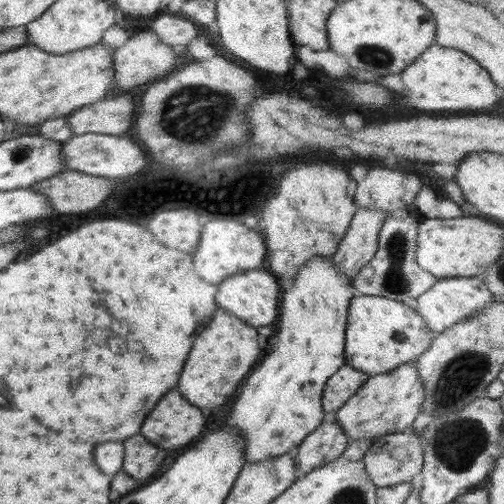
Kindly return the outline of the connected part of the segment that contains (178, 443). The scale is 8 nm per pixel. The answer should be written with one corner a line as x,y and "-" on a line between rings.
168,392
142,424
142,436
167,451
192,445
204,435
204,414
182,398
180,392

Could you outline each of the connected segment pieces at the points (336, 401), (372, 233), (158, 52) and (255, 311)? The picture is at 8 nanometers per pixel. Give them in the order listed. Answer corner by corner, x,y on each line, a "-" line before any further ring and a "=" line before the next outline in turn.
350,365
341,366
327,381
323,390
322,408
331,416
369,379
369,375
=
358,207
339,248
331,256
334,266
349,278
351,284
362,267
374,258
379,232
388,214
388,210
=
152,30
133,35
113,52
113,71
115,72
113,87
126,91
132,90
138,84
146,84
146,82
150,84
158,79
158,76
164,76
175,68
177,55
174,48
164,44
=
266,267
254,270
246,270
225,278
222,284
217,286
216,302
226,312
234,314
246,324
253,326
275,325
279,316
279,303
282,290
278,278
264,272

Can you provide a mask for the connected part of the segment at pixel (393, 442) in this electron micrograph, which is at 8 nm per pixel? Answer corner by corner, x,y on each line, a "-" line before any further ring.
413,431
394,432
377,437
362,458
366,472
377,487
410,483
423,467
424,449
419,433

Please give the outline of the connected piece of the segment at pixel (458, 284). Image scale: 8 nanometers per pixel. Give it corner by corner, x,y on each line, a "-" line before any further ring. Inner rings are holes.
450,277
437,279
430,291
416,298
418,314
425,320
431,332
442,333
452,328
457,322
476,316
493,300
493,295
486,288
482,277

